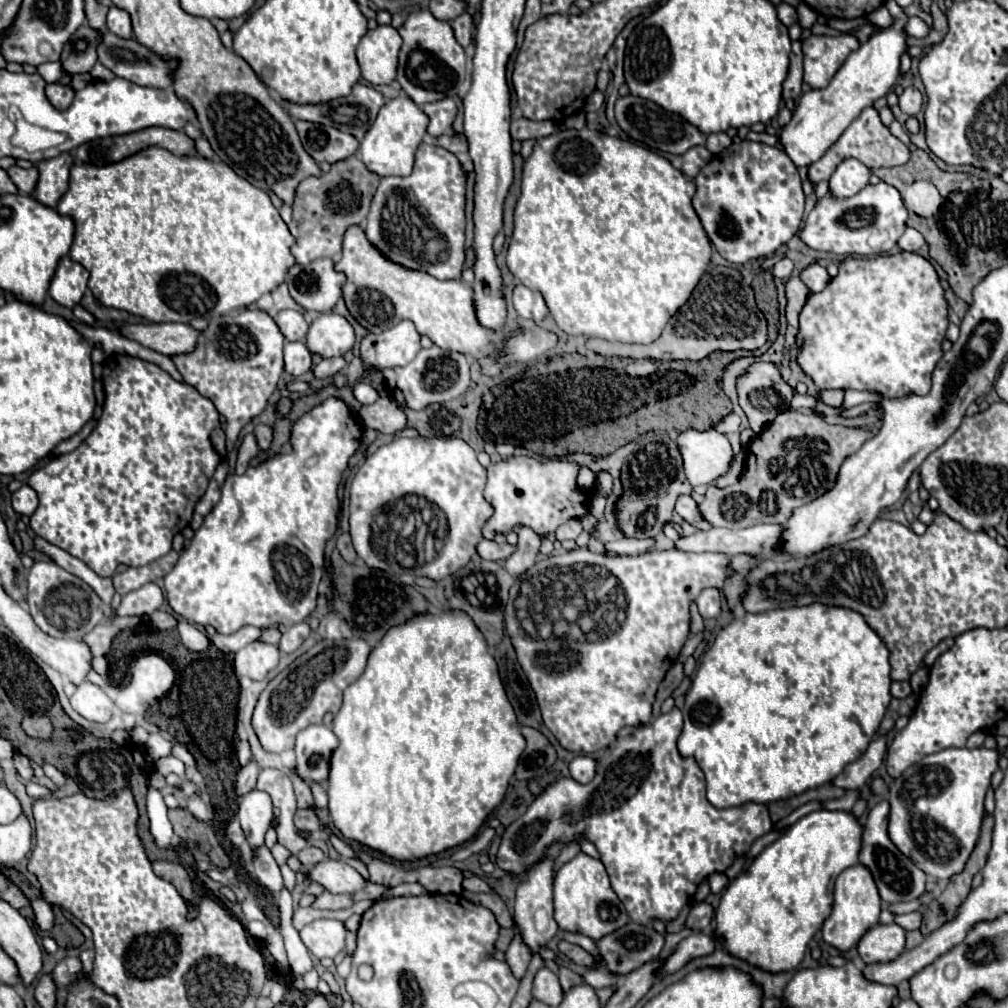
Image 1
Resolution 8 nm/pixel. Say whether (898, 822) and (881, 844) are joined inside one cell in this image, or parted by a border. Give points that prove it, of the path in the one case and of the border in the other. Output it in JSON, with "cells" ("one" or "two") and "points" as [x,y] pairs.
{"cells":"two","points":[[887,799],[890,805],[888,834],[891,841],[893,841],[895,847],[905,857],[911,859],[927,875]]}

